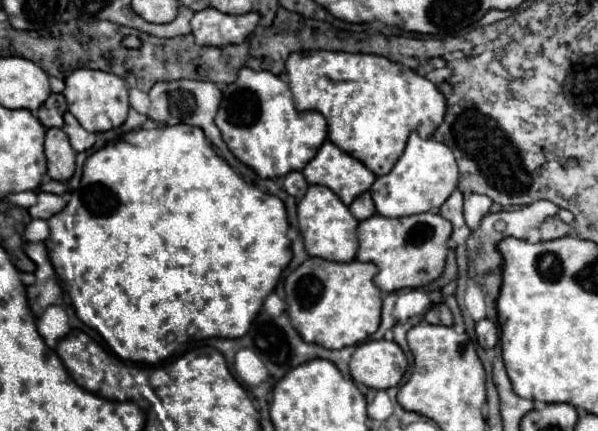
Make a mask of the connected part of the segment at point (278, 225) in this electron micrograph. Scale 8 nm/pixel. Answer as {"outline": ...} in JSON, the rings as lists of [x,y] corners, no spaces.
{"outline":[[[187,124],[163,126],[153,130],[129,132],[121,140],[107,144],[87,158],[83,166],[81,190],[73,194],[69,204],[49,220],[51,234],[47,238],[49,260],[55,268],[57,278],[65,284],[67,294],[75,306],[77,316],[93,330],[97,330],[112,352],[127,362],[143,362],[143,364],[159,364],[166,360],[185,342],[193,338],[241,338],[249,330],[251,322],[259,314],[265,298],[275,290],[275,284],[283,272],[283,268],[291,262],[291,242],[287,238],[289,222],[283,202],[277,196],[261,192],[253,184],[247,184],[237,172],[217,156],[211,142],[205,138],[201,128],[193,128]]]}

